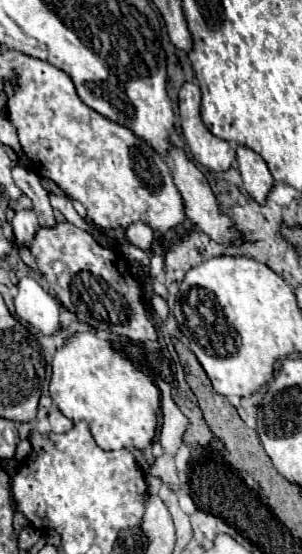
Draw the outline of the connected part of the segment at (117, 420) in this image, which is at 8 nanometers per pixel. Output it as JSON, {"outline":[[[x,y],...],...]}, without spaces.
{"outline":[[[77,332],[57,348],[49,396],[63,416],[75,422],[85,420],[93,440],[103,450],[145,450],[151,446],[161,398],[157,386],[125,356],[121,356],[111,342],[97,338],[93,332]]]}

